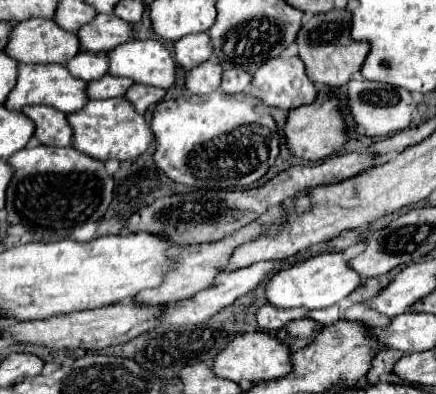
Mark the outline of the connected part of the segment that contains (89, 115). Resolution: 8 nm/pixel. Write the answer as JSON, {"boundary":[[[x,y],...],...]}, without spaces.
{"boundary":[[[125,97],[105,99],[105,101],[89,101],[81,111],[75,111],[67,115],[69,125],[73,127],[73,147],[89,153],[93,159],[107,161],[107,159],[135,159],[147,151],[147,147],[153,143],[153,131],[145,117],[135,111],[133,103],[129,103]]]}

